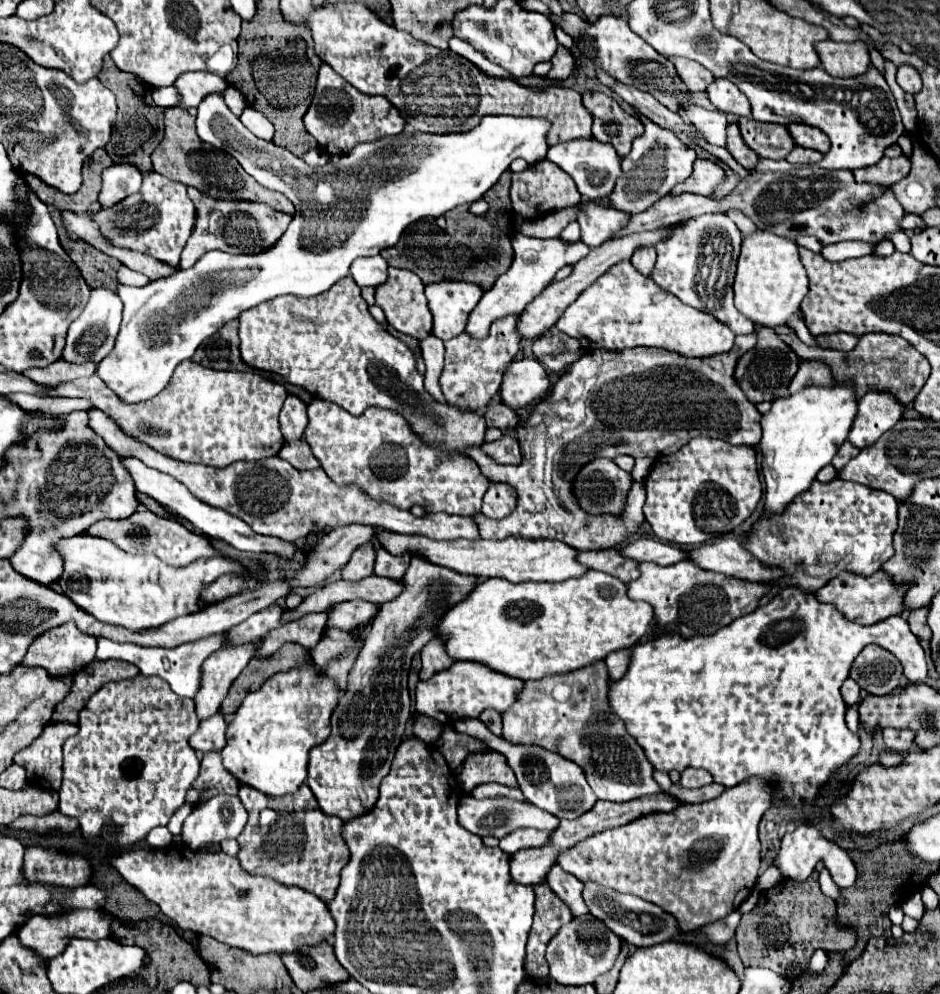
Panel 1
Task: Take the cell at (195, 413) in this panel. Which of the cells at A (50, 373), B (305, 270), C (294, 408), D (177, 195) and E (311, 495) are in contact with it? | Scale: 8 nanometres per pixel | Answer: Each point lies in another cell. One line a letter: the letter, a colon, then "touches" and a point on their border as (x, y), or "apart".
A: touches (71, 379)
B: touches (141, 401)
C: touches (278, 420)
D: apart
E: touches (171, 457)

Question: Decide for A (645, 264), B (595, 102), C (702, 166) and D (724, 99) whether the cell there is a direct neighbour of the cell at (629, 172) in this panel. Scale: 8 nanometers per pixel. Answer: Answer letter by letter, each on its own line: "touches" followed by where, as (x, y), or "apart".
A: apart
B: touches (635, 137)
C: touches (687, 177)
D: apart

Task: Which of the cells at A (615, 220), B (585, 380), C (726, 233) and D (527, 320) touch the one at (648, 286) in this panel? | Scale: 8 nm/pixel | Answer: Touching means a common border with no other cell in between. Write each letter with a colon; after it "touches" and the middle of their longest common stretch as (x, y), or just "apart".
A: apart
B: touches (665, 349)
C: touches (692, 306)
D: touches (588, 286)

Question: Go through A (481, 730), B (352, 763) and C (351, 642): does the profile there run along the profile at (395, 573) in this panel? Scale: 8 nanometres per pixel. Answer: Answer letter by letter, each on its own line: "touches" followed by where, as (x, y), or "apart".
A: apart
B: touches (406, 568)
C: apart

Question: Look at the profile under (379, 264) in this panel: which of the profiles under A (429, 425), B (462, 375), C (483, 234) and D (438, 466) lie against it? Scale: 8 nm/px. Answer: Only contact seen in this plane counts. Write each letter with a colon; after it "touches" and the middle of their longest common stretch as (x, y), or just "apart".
A: touches (355, 281)
B: apart
C: touches (386, 259)
D: apart

